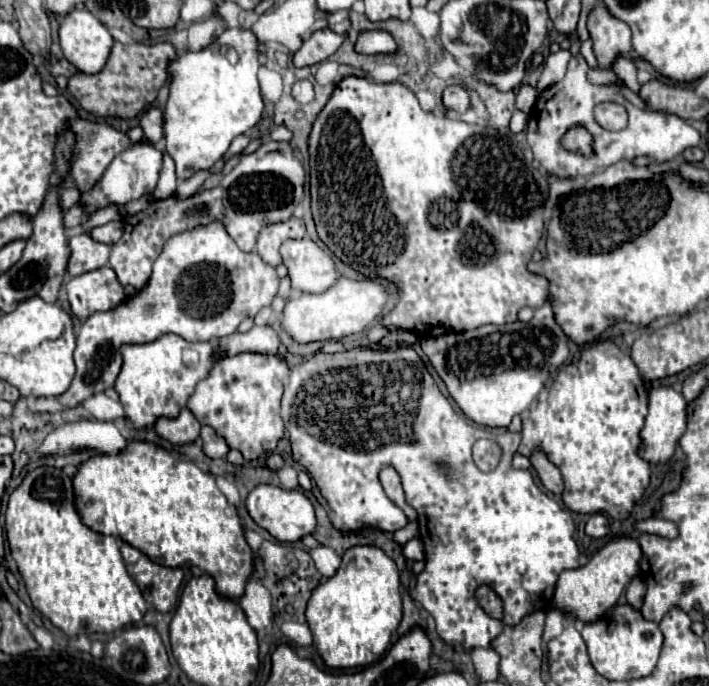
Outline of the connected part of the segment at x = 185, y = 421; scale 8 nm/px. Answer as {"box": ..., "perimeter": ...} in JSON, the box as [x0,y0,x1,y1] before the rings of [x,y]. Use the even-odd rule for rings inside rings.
{"box":[155,408,201,446],"perimeter":[[[183,408],[181,414],[179,414],[177,418],[173,418],[173,420],[161,418],[161,420],[157,420],[157,424],[155,424],[155,432],[157,432],[161,438],[169,440],[171,444],[179,444],[179,446],[195,442],[195,440],[199,438],[199,430],[201,430],[201,424],[199,424],[197,418],[189,412],[189,408]]]}

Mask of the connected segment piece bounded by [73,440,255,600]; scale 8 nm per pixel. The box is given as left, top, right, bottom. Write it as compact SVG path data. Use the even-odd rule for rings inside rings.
M133 440L117 456L91 456L85 464L79 466L73 478L73 488L77 496L77 512L81 514L81 520L95 532L121 538L163 566L197 566L213 576L217 592L221 596L229 600L239 600L243 596L245 584L253 572L255 552L245 542L243 526L239 522L235 506L229 504L223 492L217 488L213 474L203 472L193 462L171 458L167 450L157 448L155 444Z

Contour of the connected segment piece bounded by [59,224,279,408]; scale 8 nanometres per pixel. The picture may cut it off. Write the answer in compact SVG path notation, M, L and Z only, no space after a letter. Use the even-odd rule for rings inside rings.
M209 224L209 226L197 226L189 232L177 234L169 238L165 244L161 256L153 264L153 274L149 284L139 290L135 296L125 300L113 310L107 312L95 312L89 316L79 334L77 334L77 348L75 348L75 364L77 374L65 394L59 396L59 402L65 406L77 406L89 396L103 392L115 384L115 378L121 370L119 360L119 348L123 344L143 344L153 342L163 334L177 334L185 338L187 342L201 342L201 340L217 340L221 336L229 336L237 332L237 326L241 320L255 316L263 306L269 306L275 298L279 288L279 276L273 266L265 264L255 252L241 252L237 244L229 238L229 234L221 228L221 224Z

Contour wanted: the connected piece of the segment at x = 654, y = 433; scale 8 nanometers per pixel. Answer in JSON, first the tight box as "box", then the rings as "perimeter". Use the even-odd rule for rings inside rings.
{"box":[641,386,687,464],"perimeter":[[[669,386],[651,388],[649,390],[649,414],[647,414],[645,426],[641,430],[641,440],[643,440],[641,456],[651,464],[667,462],[673,456],[675,446],[685,432],[685,420],[687,420],[687,402],[679,392],[675,392]]]}

